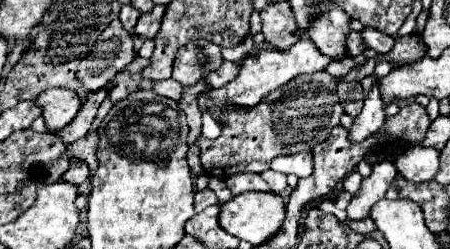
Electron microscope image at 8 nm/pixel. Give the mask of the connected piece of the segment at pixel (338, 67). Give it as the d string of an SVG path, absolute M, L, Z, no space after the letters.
M347 57L347 59L341 59L341 61L333 61L333 63L327 67L327 73L331 73L333 77L345 77L351 67L355 67L355 63L353 63L351 57Z

